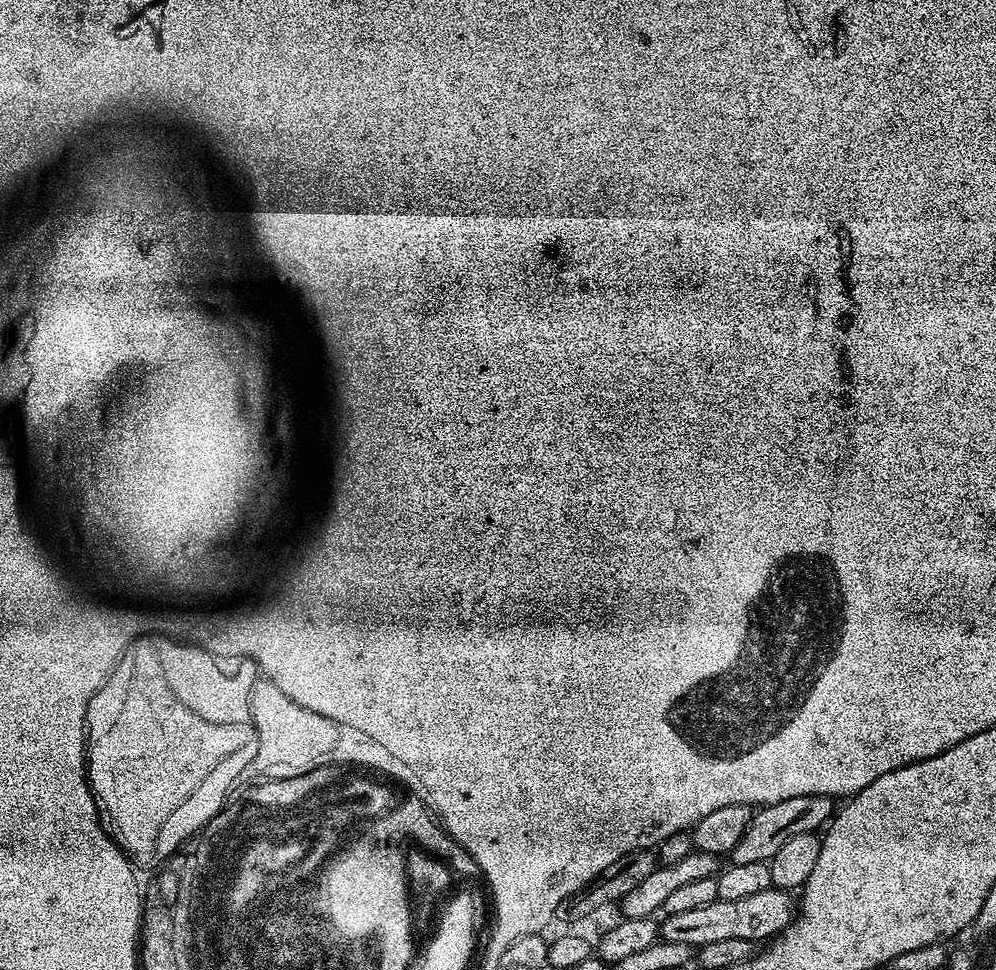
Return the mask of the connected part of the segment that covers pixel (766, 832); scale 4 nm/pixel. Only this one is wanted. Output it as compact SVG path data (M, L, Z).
M799 796L757 807L752 813L750 826L746 826L746 834L742 834L738 846L734 846L734 850L730 853L731 863L762 862L767 864L774 858L774 854L778 854L779 848L790 838L794 838L794 834L819 833L831 821L833 815L834 800L830 796Z

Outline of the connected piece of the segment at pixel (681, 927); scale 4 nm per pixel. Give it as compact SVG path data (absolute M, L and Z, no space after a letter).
M770 887L759 894L738 898L734 902L715 900L710 906L697 906L695 910L685 910L683 914L667 914L659 925L661 937L670 942L686 942L694 950L710 942L719 942L726 938L746 938L757 942L767 942L779 932L785 932L798 911L797 901L792 900L793 893L783 888Z

